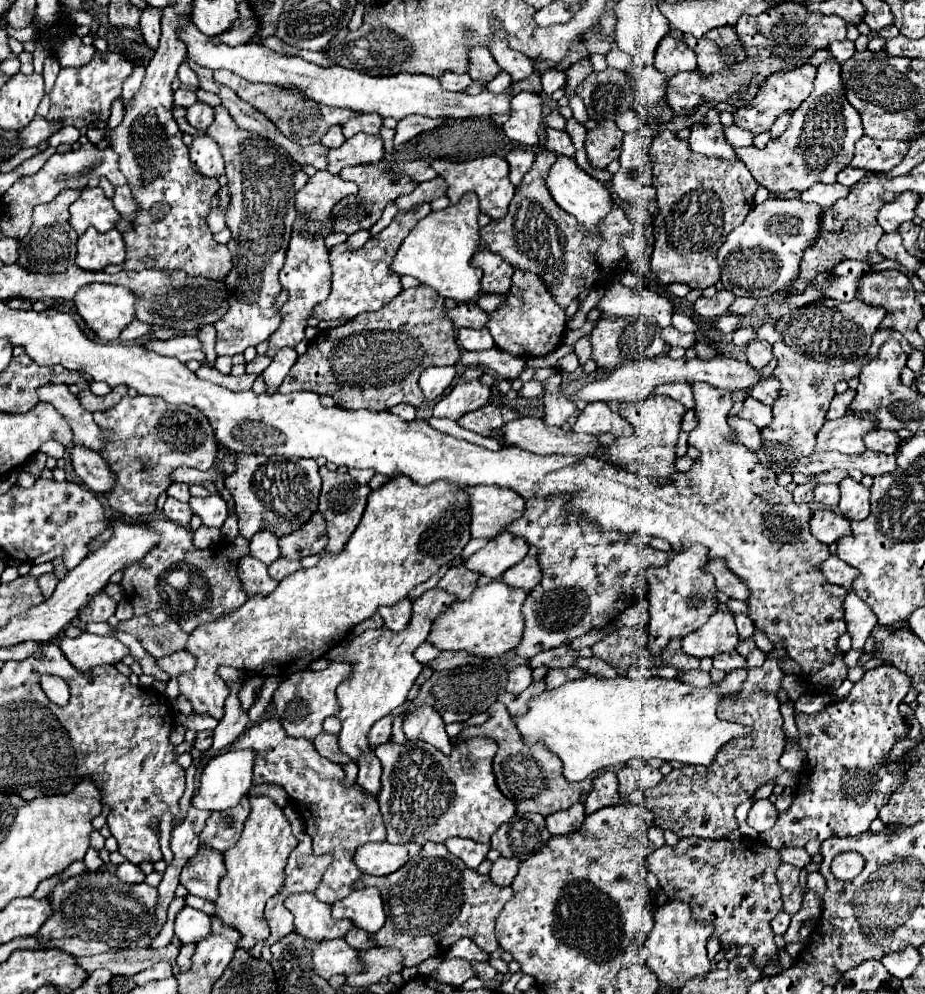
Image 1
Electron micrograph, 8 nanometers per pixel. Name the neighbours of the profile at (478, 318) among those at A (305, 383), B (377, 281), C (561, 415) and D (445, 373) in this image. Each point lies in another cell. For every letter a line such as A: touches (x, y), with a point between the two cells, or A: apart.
A: touches (450, 321)
B: apart
C: apart
D: apart

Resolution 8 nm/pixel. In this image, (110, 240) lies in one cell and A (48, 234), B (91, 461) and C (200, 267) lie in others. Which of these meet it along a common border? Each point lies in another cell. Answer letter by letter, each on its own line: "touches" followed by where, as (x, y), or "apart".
A: touches (76, 250)
B: apart
C: touches (124, 247)

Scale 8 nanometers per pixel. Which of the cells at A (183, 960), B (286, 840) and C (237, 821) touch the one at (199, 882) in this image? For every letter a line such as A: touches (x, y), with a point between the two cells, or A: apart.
A: apart
B: touches (222, 877)
C: touches (212, 849)

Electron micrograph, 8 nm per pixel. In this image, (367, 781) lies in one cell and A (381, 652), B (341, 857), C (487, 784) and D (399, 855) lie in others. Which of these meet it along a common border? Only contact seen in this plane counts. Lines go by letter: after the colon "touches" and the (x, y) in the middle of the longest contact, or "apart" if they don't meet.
A: touches (362, 755)
B: touches (365, 790)
C: touches (381, 772)
D: apart

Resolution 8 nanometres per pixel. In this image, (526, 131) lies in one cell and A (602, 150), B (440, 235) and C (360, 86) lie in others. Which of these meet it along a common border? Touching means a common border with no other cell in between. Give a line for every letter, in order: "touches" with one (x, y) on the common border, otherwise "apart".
A: apart
B: apart
C: touches (510, 104)

